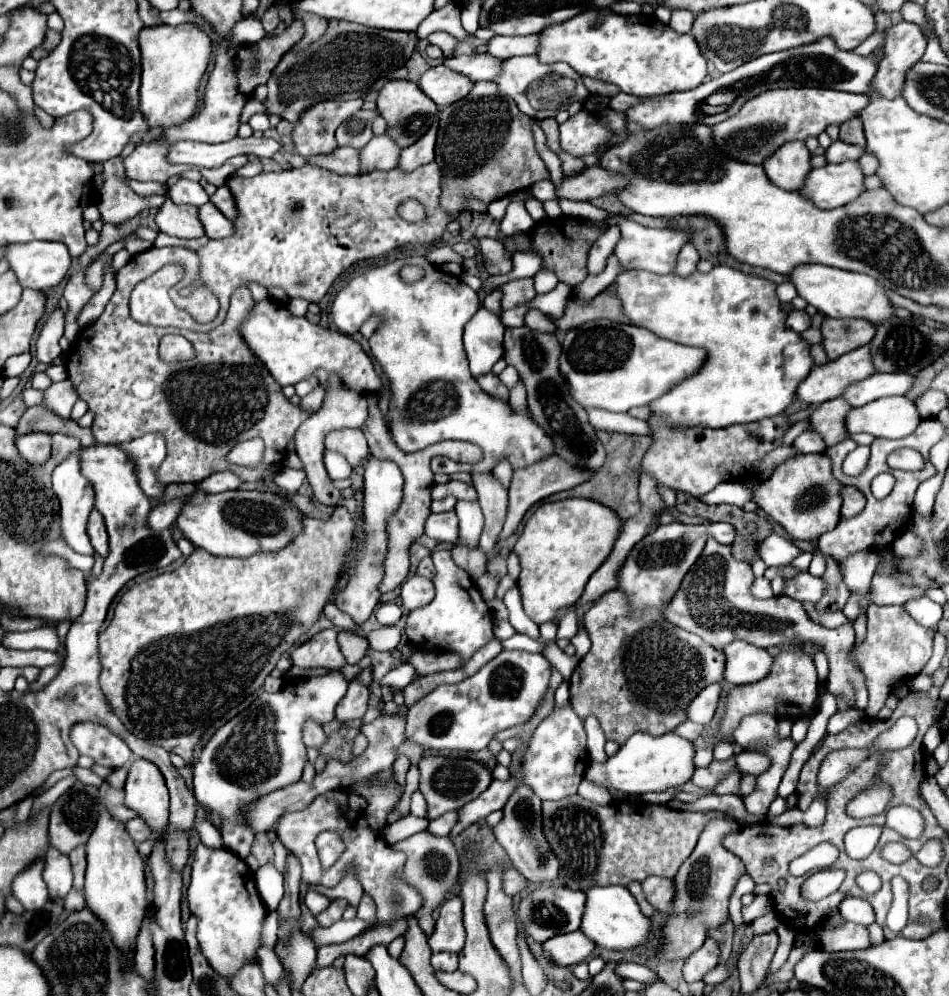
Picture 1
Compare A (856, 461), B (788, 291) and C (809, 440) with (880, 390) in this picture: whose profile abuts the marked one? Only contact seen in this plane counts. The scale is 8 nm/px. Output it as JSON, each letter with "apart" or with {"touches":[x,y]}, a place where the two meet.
{"A":"apart","B":"apart","C":"apart"}

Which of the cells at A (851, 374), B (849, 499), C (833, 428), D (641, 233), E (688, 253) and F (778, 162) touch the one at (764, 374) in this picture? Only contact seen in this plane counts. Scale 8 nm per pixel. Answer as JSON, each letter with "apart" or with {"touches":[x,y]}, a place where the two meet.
{"A":{"touches":[801,381]},"B":"apart","C":"apart","D":{"touches":[647,271]},"E":{"touches":[686,276]},"F":"apart"}

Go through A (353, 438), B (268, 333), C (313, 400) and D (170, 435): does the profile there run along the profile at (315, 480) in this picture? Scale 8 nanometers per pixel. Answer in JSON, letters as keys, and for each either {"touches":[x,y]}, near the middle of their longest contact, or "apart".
{"A":{"touches":[351,427]},"B":{"touches":[343,383]},"C":{"touches":[321,403]},"D":{"touches":[300,424]}}

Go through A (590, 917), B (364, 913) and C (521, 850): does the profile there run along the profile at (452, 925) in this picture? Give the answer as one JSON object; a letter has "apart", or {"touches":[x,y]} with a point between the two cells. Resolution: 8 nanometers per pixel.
{"A":"apart","B":"apart","C":"apart"}

